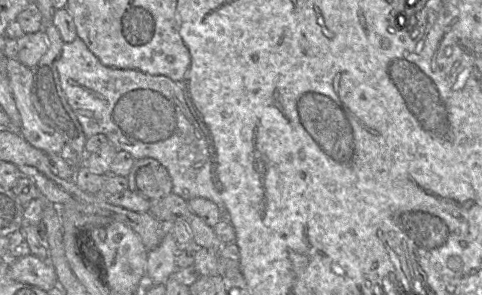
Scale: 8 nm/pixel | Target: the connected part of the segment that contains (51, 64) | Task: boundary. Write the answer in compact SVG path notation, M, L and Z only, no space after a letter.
M49 24L43 28L43 32L48 42L48 48L38 63L31 68L32 70L32 88L31 100L40 119L48 126L58 132L65 144L71 146L79 155L86 156L85 142L86 136L82 126L79 123L74 111L69 105L66 96L62 90L60 78L57 71L57 61L60 57L63 40L58 29L54 24Z

